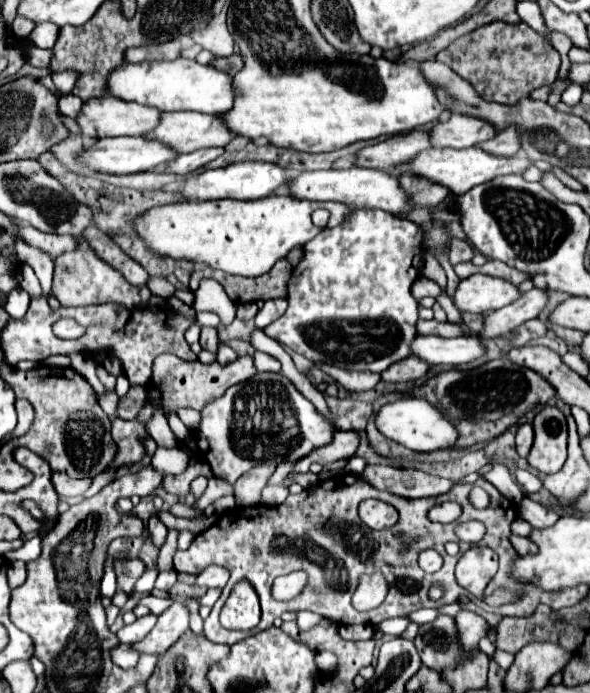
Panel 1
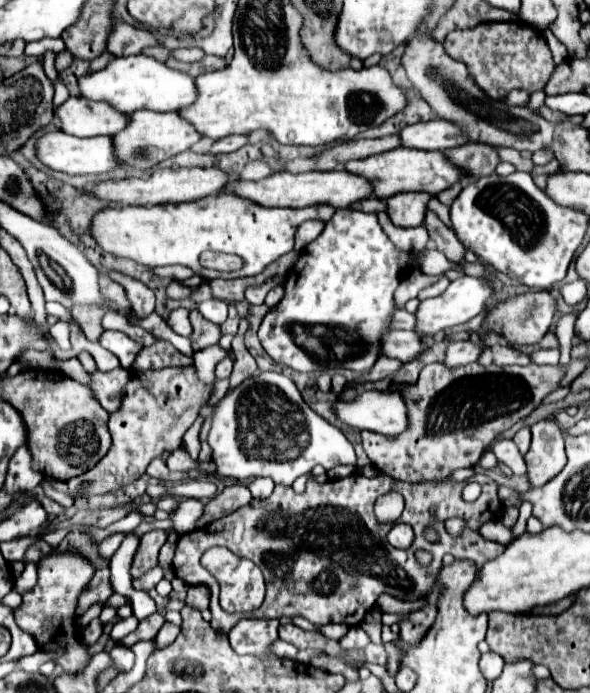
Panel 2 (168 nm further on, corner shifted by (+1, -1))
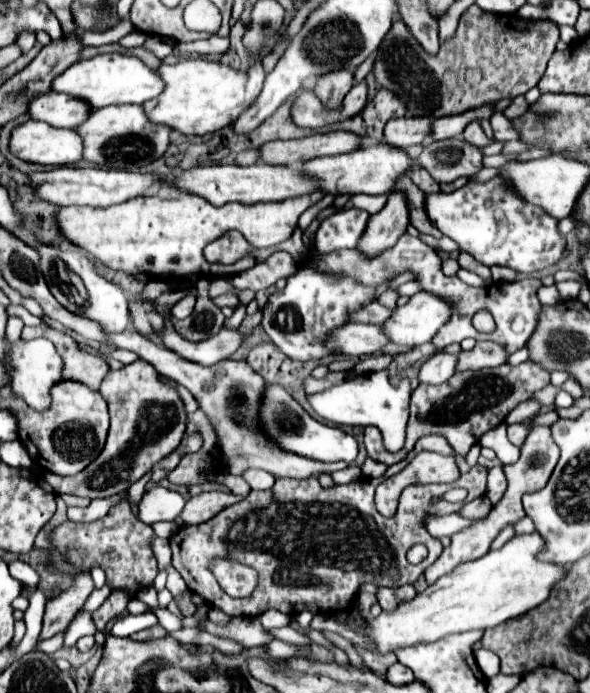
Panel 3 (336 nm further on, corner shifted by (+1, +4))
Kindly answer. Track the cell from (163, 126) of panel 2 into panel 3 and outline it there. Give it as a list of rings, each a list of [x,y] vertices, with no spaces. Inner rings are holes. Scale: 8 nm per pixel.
[[[124,104],[124,106],[106,106],[90,112],[88,122],[76,128],[86,142],[84,160],[98,164],[100,168],[116,168],[116,170],[132,170],[154,162],[156,158],[164,156],[170,146],[172,128],[154,124],[144,114],[142,106]]]

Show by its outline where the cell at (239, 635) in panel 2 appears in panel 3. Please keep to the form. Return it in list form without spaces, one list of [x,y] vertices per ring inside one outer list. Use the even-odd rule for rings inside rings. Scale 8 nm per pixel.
[[[266,610],[266,612],[262,612],[262,614],[256,616],[256,618],[260,620],[262,628],[266,628],[266,630],[270,630],[270,628],[280,628],[280,626],[290,624],[290,616],[288,616],[288,614],[282,614],[282,612],[278,612],[278,610]]]

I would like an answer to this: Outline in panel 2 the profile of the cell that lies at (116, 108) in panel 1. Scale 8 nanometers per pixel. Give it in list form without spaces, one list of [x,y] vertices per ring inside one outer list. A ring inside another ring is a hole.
[[[70,97],[56,111],[60,129],[76,137],[114,135],[128,125],[128,115],[116,111],[104,101],[90,101],[86,97]]]

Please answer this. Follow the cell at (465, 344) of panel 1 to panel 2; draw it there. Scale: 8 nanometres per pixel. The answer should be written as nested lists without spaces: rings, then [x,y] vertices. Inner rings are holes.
[[[386,331],[382,335],[382,355],[402,363],[414,361],[422,353],[422,341],[414,331]]]

